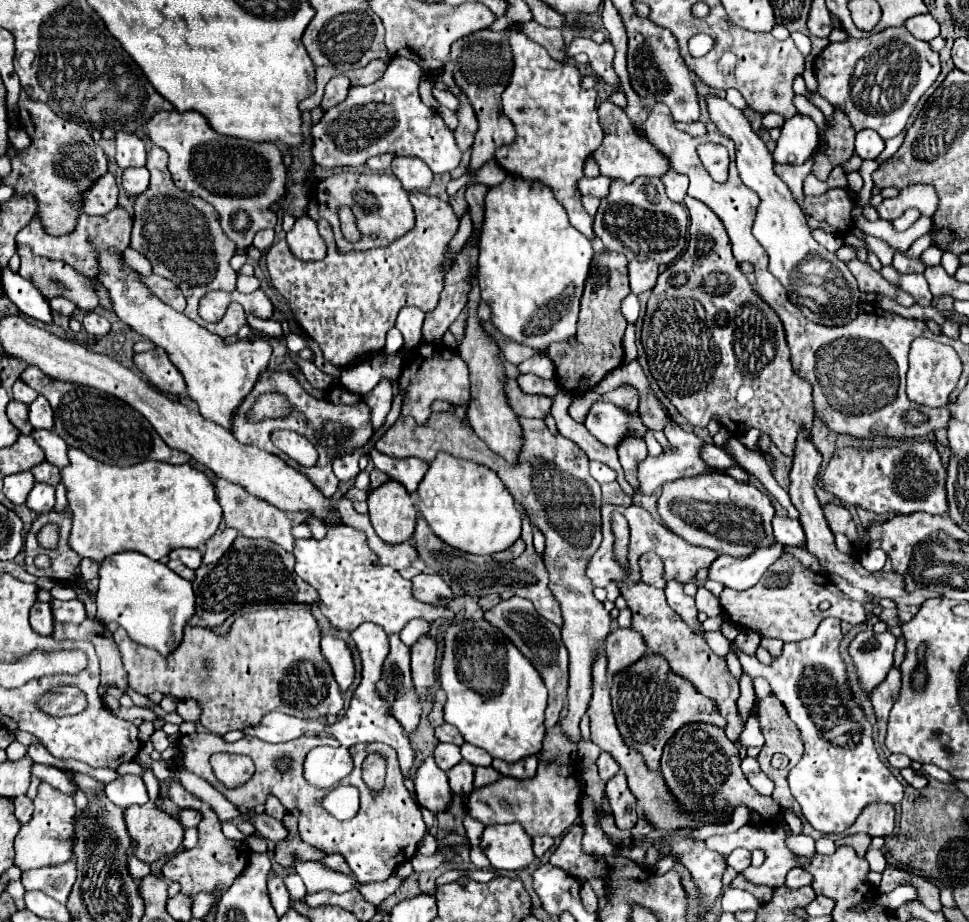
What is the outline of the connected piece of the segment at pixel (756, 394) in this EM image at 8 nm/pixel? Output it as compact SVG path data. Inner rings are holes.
M686 196L684 206L690 214L690 242L680 260L668 266L660 276L648 300L648 310L642 326L642 346L648 356L650 374L658 382L666 398L678 408L678 412L692 426L706 426L712 416L718 416L722 426L734 434L742 436L748 428L758 428L766 432L782 454L794 456L796 438L800 432L810 432L814 422L812 408L812 388L806 380L800 380L792 372L788 346L784 340L784 328L764 304L750 282L738 268L732 256L730 240L720 224L720 218L696 198ZM740 330L740 356L734 352L736 332Z

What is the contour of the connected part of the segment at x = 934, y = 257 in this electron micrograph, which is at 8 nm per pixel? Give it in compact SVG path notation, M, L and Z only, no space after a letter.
M930 246L930 248L928 248L928 250L924 250L924 252L922 252L922 256L920 256L920 260L922 260L922 264L924 264L924 266L940 264L940 258L942 258L942 254L940 254L940 250L938 250L936 246Z

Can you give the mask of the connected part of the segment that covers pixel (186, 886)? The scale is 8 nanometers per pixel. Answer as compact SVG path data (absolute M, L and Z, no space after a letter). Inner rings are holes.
M178 778L172 780L170 788L168 788L168 798L172 802L176 802L180 808L194 808L198 812L202 812L202 822L198 824L198 832L200 832L200 840L192 850L180 850L176 856L172 856L162 872L166 878L180 882L182 886L182 894L198 894L198 892L218 892L218 898L232 886L232 882L236 880L236 876L246 868L248 864L248 856L250 856L250 848L246 846L246 842L236 842L230 840L222 834L220 828L220 820L218 816L212 812L212 808L208 804L204 804L202 800L194 798L192 794L188 794L182 784L178 782Z

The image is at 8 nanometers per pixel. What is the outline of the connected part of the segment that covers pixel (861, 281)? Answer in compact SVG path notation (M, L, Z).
M850 260L848 268L856 276L858 286L860 286L862 292L876 292L876 294L888 296L888 298L896 300L900 306L914 306L916 304L916 300L910 294L906 294L900 288L888 284L888 280L884 280L876 270L872 270L870 264L862 264L858 260Z

